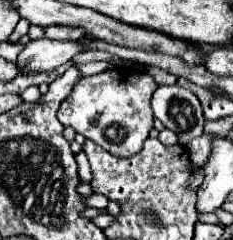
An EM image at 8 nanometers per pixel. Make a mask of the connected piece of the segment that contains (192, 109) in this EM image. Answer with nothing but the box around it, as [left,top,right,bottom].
[151,86,203,146]

